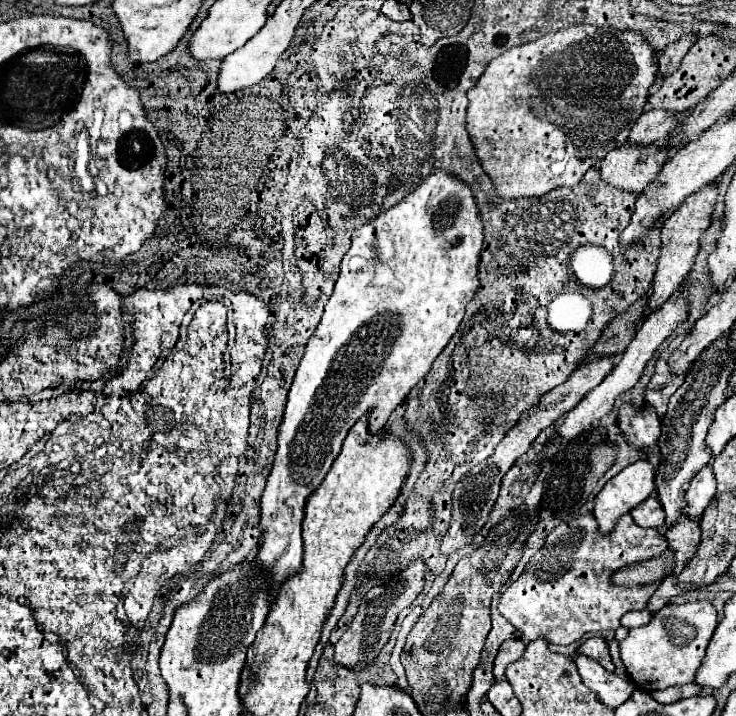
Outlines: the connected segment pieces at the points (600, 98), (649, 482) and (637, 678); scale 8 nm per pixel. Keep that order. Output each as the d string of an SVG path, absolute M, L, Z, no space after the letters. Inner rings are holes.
M586 24L546 34L494 58L478 78L478 86L468 90L466 130L496 194L504 200L540 198L550 190L576 186L588 168L596 166L610 150L626 144L630 128L644 112L656 70L656 54L638 32L616 32ZM542 102L554 102L554 118L562 114L566 122L574 122L570 134L542 134Z
M634 462L610 478L594 498L594 518L602 534L612 532L618 518L642 504L655 489L654 466L650 462Z
M708 600L664 606L652 616L650 624L630 630L626 640L620 644L620 656L630 678L644 692L694 682L694 674L698 664L702 664L716 624L716 610Z

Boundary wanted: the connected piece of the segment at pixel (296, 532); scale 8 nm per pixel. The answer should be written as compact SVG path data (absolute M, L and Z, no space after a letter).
M432 172L402 202L352 234L352 246L342 260L334 292L294 374L278 426L278 450L260 498L258 526L262 530L262 544L256 562L258 568L268 572L270 606L282 582L302 570L302 514L306 498L322 484L350 428L366 416L370 434L380 432L396 406L428 374L432 362L462 322L464 308L478 288L478 260L484 240L478 208L470 192L470 186L450 178L446 172Z

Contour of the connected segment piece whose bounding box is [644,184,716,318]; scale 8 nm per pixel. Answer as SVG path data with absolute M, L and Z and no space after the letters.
M710 184L710 186L706 186L706 188L702 188L698 194L692 194L690 198L686 198L686 202L680 206L680 210L676 210L672 216L668 216L666 220L664 220L664 224L662 224L662 230L660 230L660 238L662 238L662 246L660 246L660 256L658 256L658 266L656 266L656 272L654 272L654 278L652 278L652 288L650 288L650 302L648 302L648 306L646 306L646 314L644 314L644 318L648 316L648 314L652 314L654 310L658 310L658 306L662 306L662 302L666 302L670 296L672 296L672 292L674 290L678 290L680 288L680 284L682 284L682 280L684 280L684 276L688 274L688 270L692 268L692 264L694 264L694 256L696 256L696 252L698 252L698 246L700 246L700 234L702 234L702 230L706 230L708 228L708 224L710 224L710 216L712 216L712 208L714 208L714 202L716 202L716 184Z

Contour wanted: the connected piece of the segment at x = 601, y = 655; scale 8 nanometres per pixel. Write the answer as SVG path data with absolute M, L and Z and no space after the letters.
M594 636L594 638L586 640L586 642L582 642L580 648L576 650L576 654L588 656L588 658L600 662L600 666L604 666L604 668L614 668L612 660L610 660L610 654L608 654L608 644L600 636Z

